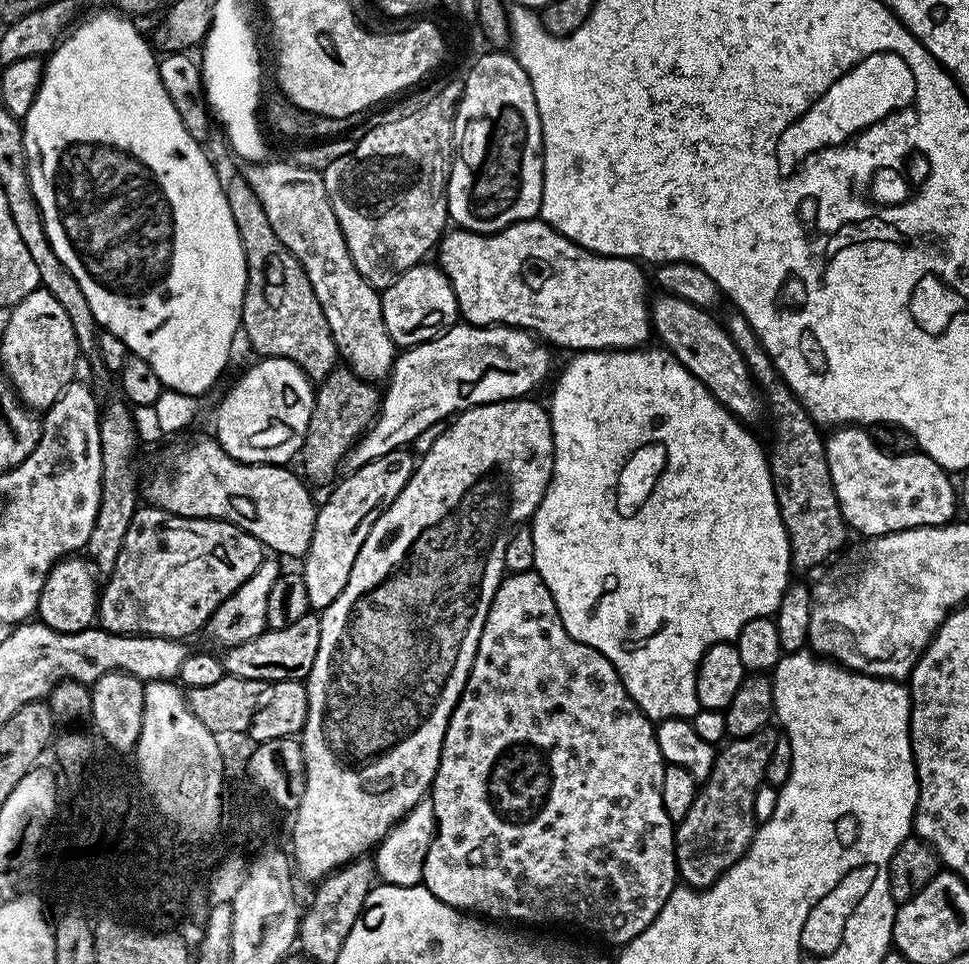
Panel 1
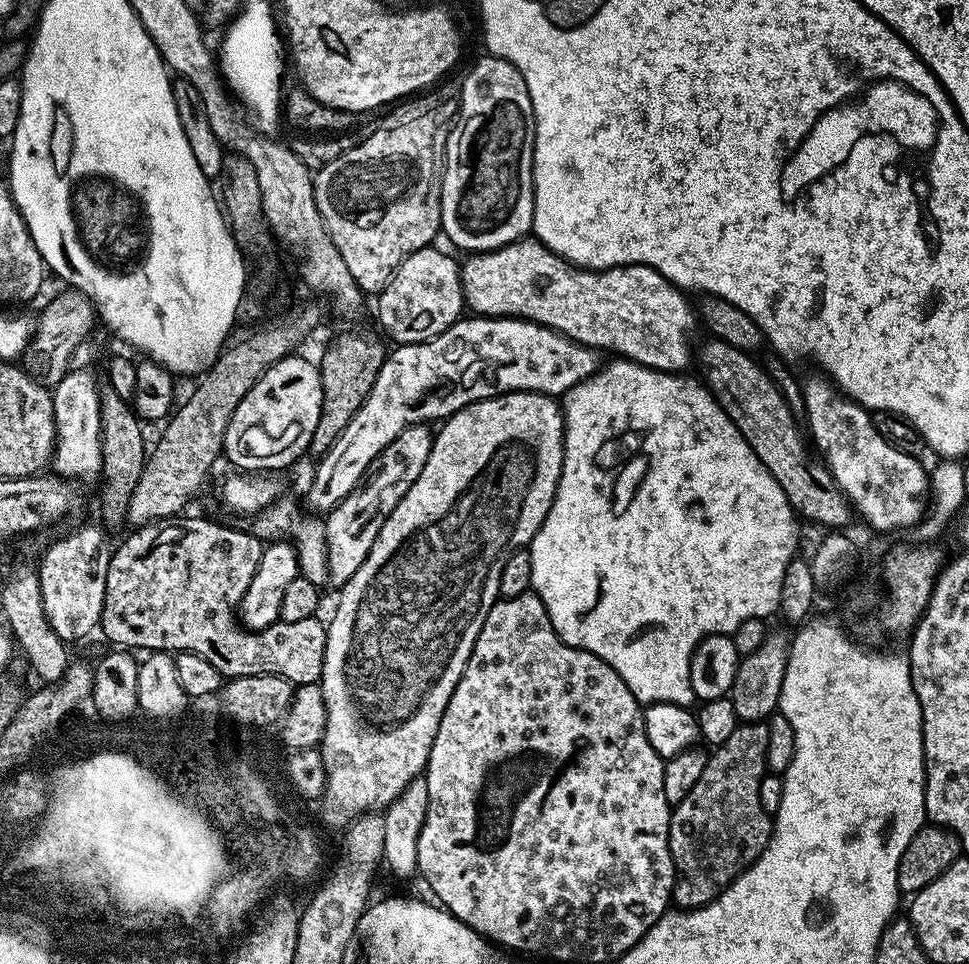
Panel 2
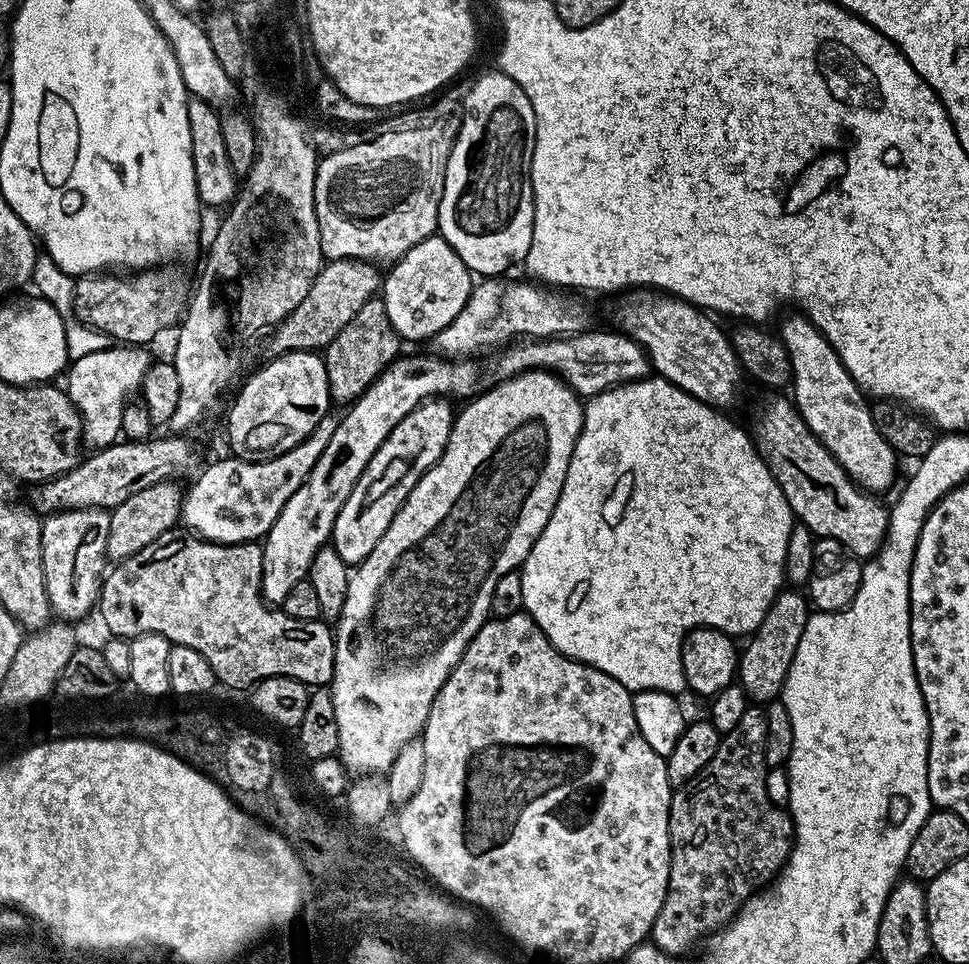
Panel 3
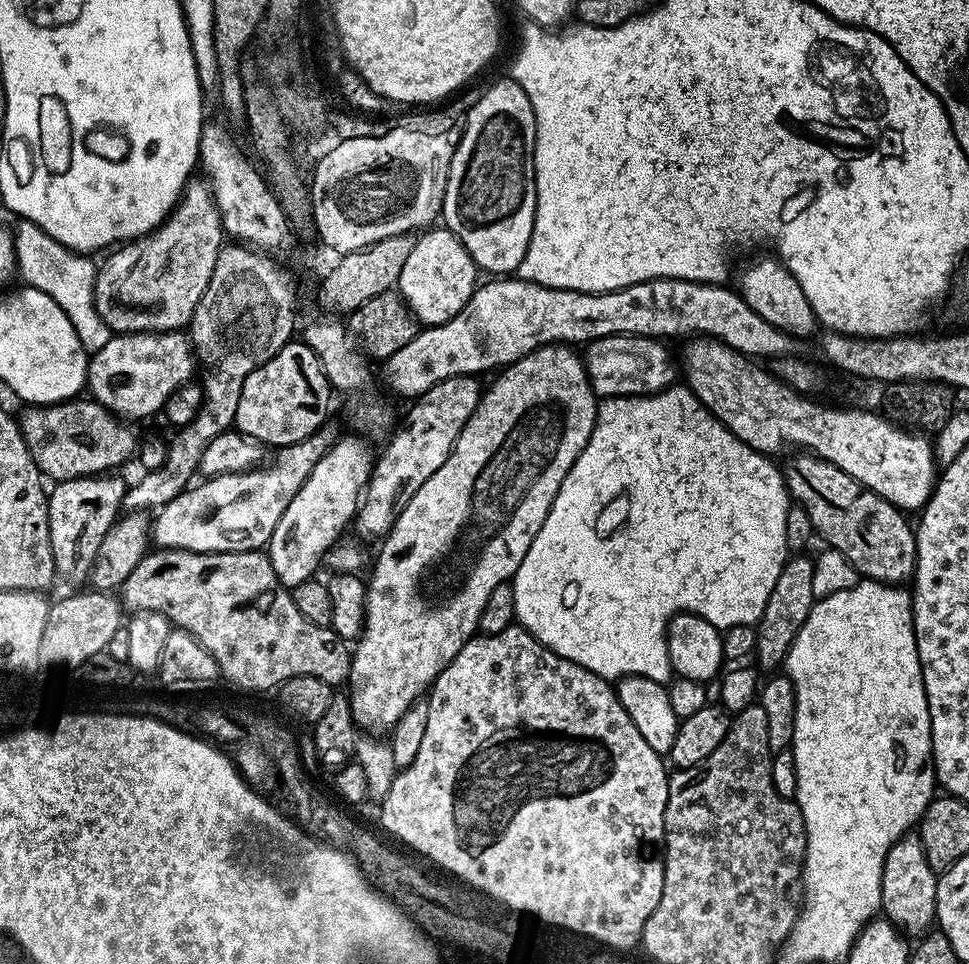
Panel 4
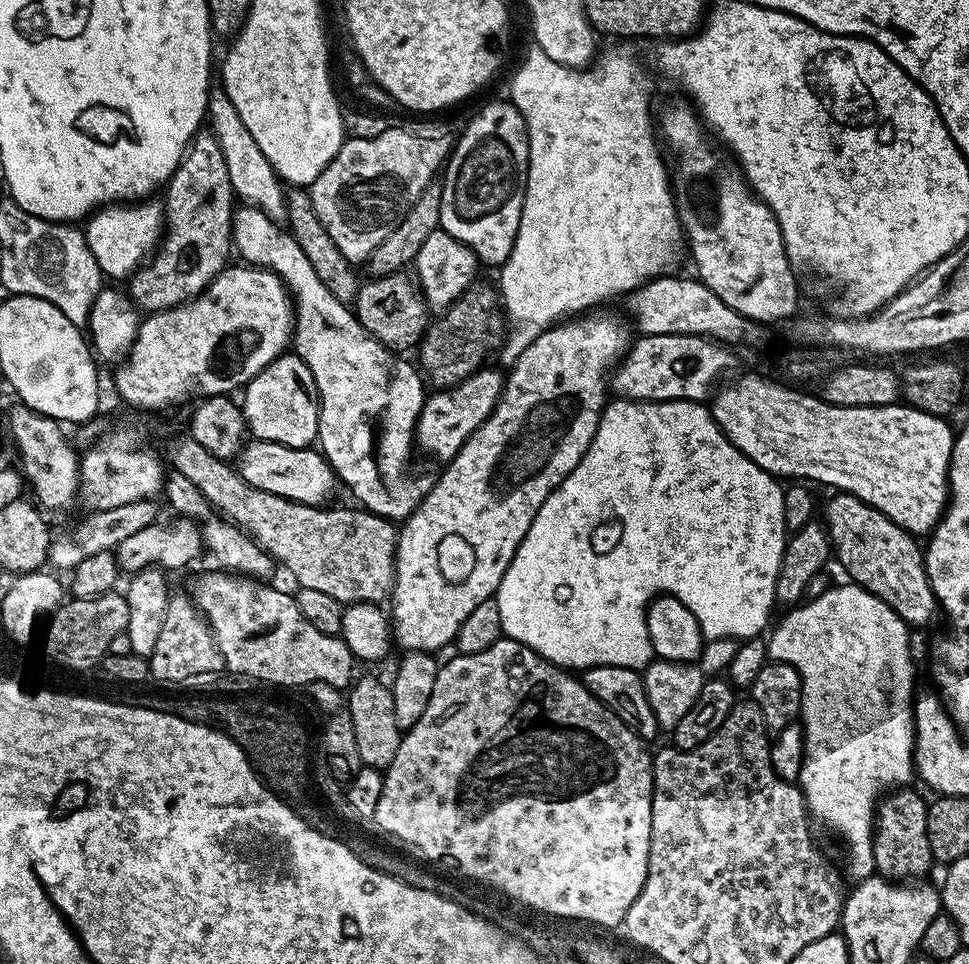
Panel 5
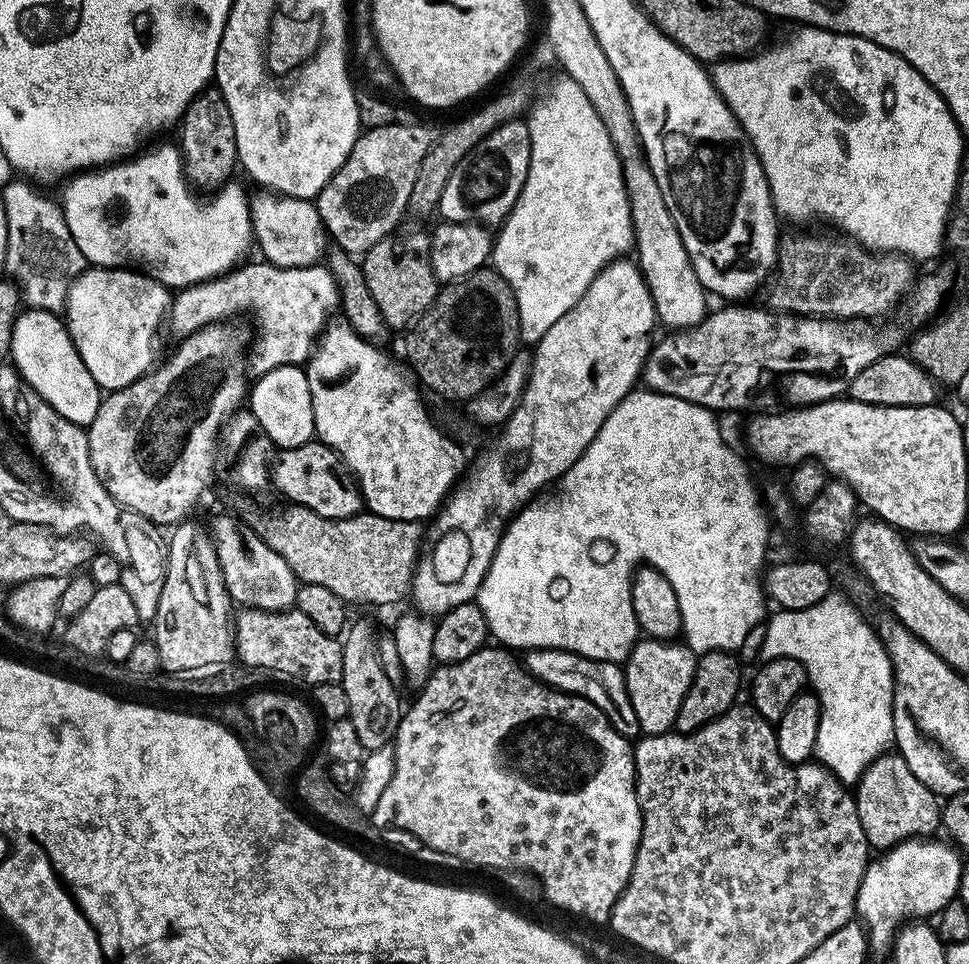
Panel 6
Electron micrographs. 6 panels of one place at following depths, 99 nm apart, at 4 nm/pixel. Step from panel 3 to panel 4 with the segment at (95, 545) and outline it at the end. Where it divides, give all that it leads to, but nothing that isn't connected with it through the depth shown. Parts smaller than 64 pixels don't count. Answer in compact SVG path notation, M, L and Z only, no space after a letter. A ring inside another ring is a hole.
M97 474L81 476L78 480L61 480L47 493L49 510L50 550L53 551L55 575L60 580L69 580L72 586L80 586L89 579L91 564L102 543L102 538L110 530L122 512L122 502L126 491L126 484L116 477L116 474Z

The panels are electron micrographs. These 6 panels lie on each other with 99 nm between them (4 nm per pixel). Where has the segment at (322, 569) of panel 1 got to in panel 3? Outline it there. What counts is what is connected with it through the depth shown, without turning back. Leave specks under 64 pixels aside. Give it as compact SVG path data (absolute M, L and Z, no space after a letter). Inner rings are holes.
M444 398L425 400L410 410L410 414L406 414L406 418L402 418L402 422L390 430L386 442L378 446L366 470L362 470L362 478L358 478L354 490L350 490L350 498L346 498L332 527L330 546L338 550L338 558L342 558L342 562L359 566L364 561L370 550L378 546L390 522L394 522L410 490L414 490L417 482L439 462L452 433L454 408L452 412L448 404L451 403Z

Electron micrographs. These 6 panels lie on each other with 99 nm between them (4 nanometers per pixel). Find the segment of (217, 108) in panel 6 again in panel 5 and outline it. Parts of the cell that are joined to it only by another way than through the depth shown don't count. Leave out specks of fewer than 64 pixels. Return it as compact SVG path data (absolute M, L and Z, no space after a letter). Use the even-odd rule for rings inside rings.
M200 130L192 137L187 152L166 185L168 204L166 203L166 231L158 251L147 262L140 265L130 277L132 283L131 299L141 313L161 312L193 300L204 291L220 271L229 267L228 251L233 251L232 214L234 211L234 193L230 182L230 170L226 170L226 158L222 146L211 130Z

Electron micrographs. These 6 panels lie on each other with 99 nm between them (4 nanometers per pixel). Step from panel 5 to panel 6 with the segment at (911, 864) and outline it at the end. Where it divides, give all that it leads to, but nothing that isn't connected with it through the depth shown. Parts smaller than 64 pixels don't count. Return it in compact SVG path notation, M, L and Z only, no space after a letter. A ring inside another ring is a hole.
M885 754L877 758L856 781L854 795L858 822L862 822L869 849L887 850L895 848L903 840L928 838L935 833L932 832L935 828L941 827L942 804L937 793L914 778L914 770L906 766L904 757L899 754Z

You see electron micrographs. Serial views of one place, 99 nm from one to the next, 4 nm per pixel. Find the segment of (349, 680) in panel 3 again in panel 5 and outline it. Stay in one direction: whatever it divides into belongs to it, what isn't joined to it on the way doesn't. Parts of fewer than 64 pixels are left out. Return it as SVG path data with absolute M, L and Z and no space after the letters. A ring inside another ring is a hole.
M584 314L579 318L557 323L519 349L520 357L516 360L516 369L512 373L510 371L507 373L504 381L504 393L500 395L500 401L496 403L496 409L490 414L490 418L486 418L486 422L482 422L480 429L463 444L454 459L447 461L445 468L448 469L440 477L435 477L433 486L426 494L426 498L408 515L407 520L403 521L396 537L396 581L393 582L390 593L392 635L395 643L401 644L401 649L435 653L436 648L444 648L447 644L449 647L455 641L462 622L466 622L466 617L474 610L474 606L495 597L496 587L502 582L502 578L506 574L522 538L526 538L538 510L544 505L549 494L555 492L560 487L561 482L578 466L579 460L583 458L587 448L591 446L596 428L600 424L600 417L604 414L606 377L610 370L615 369L624 353L628 351L630 335L628 336L627 326L612 316L588 315L592 314Z

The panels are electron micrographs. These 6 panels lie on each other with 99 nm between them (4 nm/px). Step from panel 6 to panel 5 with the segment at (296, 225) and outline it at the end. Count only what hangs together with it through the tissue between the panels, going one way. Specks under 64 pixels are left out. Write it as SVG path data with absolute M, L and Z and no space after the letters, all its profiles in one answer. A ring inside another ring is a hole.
M216 90L209 95L207 117L212 118L210 130L215 133L222 146L222 154L226 158L226 170L230 170L230 182L233 193L240 196L245 205L260 208L266 215L277 222L286 216L286 188L279 176L270 166L266 154L258 150L258 142L250 138L250 130L242 122L238 110L234 110L234 102L223 90Z

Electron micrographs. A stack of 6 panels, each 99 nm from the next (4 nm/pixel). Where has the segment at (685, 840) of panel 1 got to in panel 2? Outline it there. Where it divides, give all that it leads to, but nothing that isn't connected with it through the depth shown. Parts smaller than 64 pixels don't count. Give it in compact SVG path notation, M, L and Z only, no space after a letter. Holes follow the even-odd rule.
M741 722L709 755L702 778L672 808L668 827L668 849L676 871L671 903L677 909L700 908L708 904L741 872L762 854L772 837L773 817L762 810L758 790L766 775L766 742L770 738L767 723Z

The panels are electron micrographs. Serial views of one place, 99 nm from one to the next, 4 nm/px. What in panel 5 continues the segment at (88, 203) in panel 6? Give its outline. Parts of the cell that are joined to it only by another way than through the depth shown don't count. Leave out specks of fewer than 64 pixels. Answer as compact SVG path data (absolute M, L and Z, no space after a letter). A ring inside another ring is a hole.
M132 202L127 206L104 206L87 217L82 228L84 238L105 277L113 276L116 280L122 279L123 276L124 279L131 277L132 273L153 255L154 249L161 243L162 233L166 228L166 212L161 205L159 208L156 204L148 203L152 202Z

